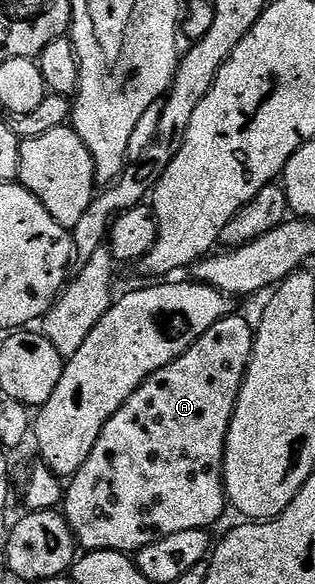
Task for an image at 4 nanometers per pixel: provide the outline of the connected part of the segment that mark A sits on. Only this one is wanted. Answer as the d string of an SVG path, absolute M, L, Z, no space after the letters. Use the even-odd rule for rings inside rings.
M235 312L229 318L220 320L188 348L172 364L160 368L150 379L137 390L130 399L124 403L104 424L88 460L69 479L70 487L64 490L64 513L68 524L74 529L75 539L83 551L93 550L117 550L123 552L137 552L160 540L165 534L175 534L176 532L188 532L189 530L204 530L213 527L213 522L228 510L228 499L226 497L226 480L222 477L222 460L226 457L226 437L230 431L230 421L234 415L234 409L238 403L238 397L242 391L242 382L246 378L246 369L250 363L250 357L254 354L254 336L256 333L252 322L246 318L241 318L241 313Z

